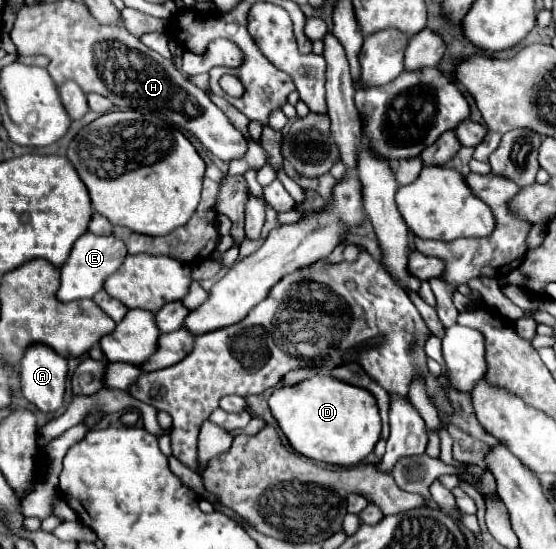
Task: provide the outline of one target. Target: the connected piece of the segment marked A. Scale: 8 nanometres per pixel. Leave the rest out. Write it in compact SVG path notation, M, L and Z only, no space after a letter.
M30 344L20 362L22 394L42 412L62 406L68 362L46 344Z

